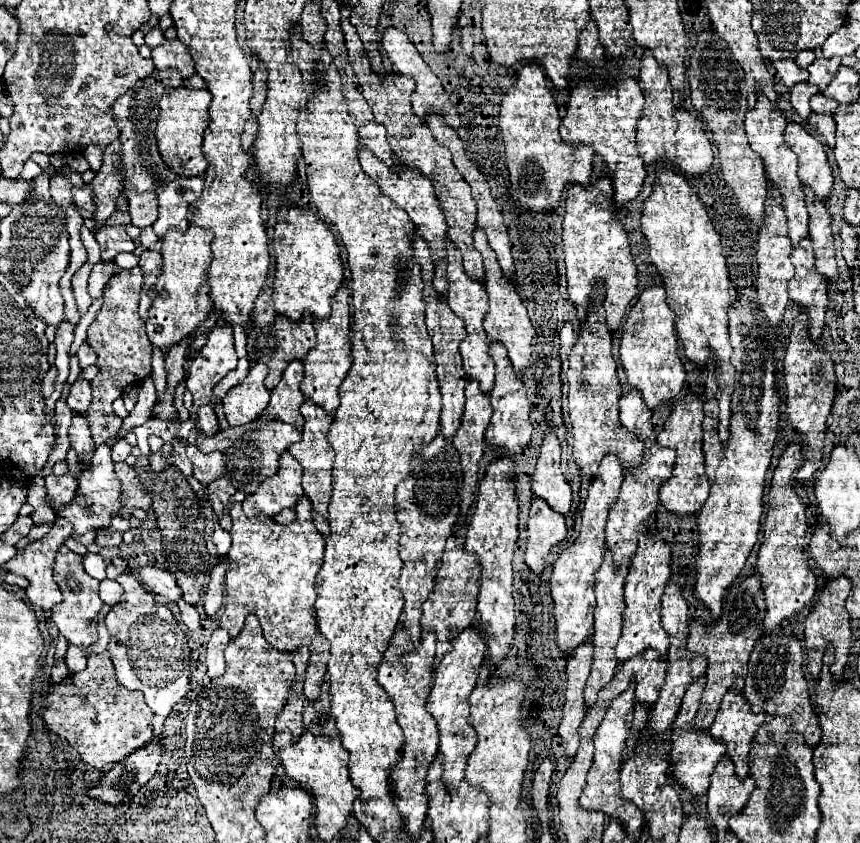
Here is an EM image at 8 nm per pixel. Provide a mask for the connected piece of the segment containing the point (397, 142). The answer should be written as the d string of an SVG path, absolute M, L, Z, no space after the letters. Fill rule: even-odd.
M341 6L341 30L343 30L343 36L345 36L347 56L349 56L353 70L355 70L355 76L359 80L363 96L373 110L373 116L379 120L379 124L383 124L387 128L387 140L391 144L393 154L397 156L397 162L407 164L407 166L409 164L417 166L421 170L421 174L431 180L431 184L435 188L435 196L437 196L441 210L445 214L445 222L449 226L447 236L463 252L465 272L475 280L483 280L485 272L483 272L481 254L473 248L473 230L475 230L477 208L475 208L475 200L471 196L469 184L463 180L463 176L457 172L455 164L451 162L451 152L445 146L437 144L429 126L419 116L413 114L411 96L415 92L415 82L409 76L401 76L401 74L385 74L383 78L377 76L373 72L371 64L369 64L369 58L365 56L363 42L353 42L353 36L357 36L357 30L349 22L349 16L351 16L349 6ZM393 82L397 82L397 84L393 84Z

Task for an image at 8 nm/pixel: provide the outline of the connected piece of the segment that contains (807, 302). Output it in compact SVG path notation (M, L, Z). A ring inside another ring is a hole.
M809 238L793 246L791 262L795 264L795 276L788 282L789 298L805 308L813 322L809 323L809 331L813 331L817 340L826 326L827 280L815 270L815 256Z

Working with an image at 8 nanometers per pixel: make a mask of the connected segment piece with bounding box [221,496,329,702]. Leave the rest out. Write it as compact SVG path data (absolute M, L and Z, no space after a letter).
M301 496L301 500L297 500L295 506L295 522L281 526L271 518L247 518L245 512L241 510L241 504L233 504L231 506L231 518L233 518L233 528L231 528L231 550L227 554L229 558L229 568L225 572L225 612L221 616L221 628L225 628L229 632L229 636L237 636L243 628L245 616L249 612L255 612L261 628L263 628L263 636L265 640L275 646L277 650L283 652L293 652L299 646L309 646L311 650L311 658L309 658L309 668L305 672L305 686L303 692L307 696L309 702L317 700L319 696L319 688L323 682L323 676L327 672L327 662L329 662L329 642L321 636L319 628L317 628L317 620L315 620L315 576L323 564L323 544L325 538L317 532L313 518L311 518L311 502L307 496Z

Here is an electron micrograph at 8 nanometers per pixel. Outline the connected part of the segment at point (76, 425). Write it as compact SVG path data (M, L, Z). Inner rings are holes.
M81 414L73 416L73 424L69 428L69 438L71 438L71 446L77 450L77 454L87 464L91 460L91 454L93 454L95 446L93 446L91 430L89 430L89 424L87 424L85 416L81 416Z

